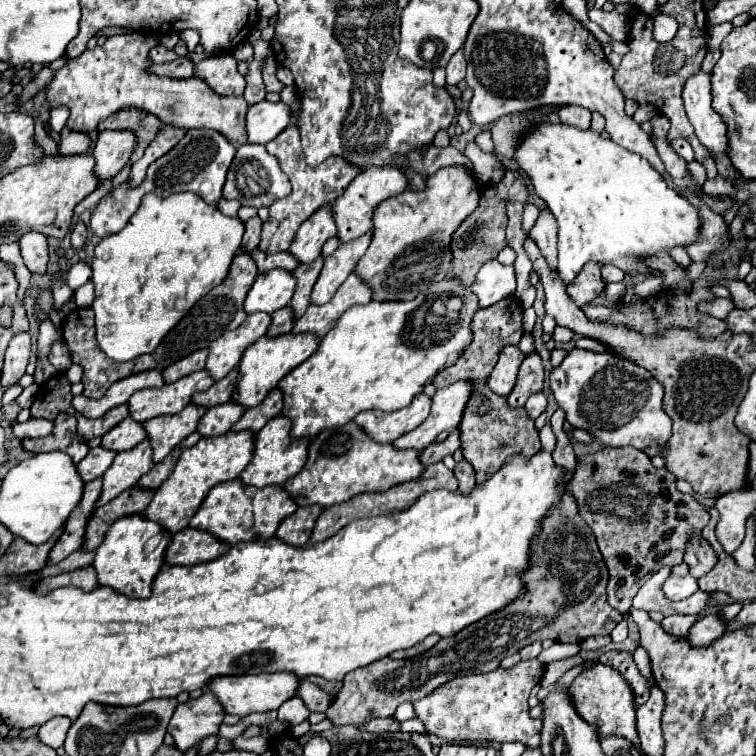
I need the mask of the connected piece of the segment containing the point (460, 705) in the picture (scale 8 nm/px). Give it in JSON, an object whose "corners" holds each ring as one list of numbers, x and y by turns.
{"corners":[[520,660,512,668,498,668,496,672,478,676,458,676,450,680,432,696,418,700,414,710,418,718,426,724,428,734,446,738,448,742,522,742,524,746,540,748,542,720,530,718,528,696,530,690,540,682,544,674,544,664,534,660]]}

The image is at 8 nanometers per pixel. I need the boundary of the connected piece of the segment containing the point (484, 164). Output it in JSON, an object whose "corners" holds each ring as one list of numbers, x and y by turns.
{"corners":[[470,142,466,146,464,154,472,160,476,174,484,184,496,184,496,182,500,182,500,178,504,178,504,164,500,162,500,158,496,154,480,150,480,146,476,142]]}

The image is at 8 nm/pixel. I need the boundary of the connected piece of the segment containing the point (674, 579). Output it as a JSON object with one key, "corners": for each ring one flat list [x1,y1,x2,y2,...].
{"corners":[[670,576,666,578,666,582,662,584,662,592,668,600,684,600,688,596,692,596,698,590,698,580,688,576]]}

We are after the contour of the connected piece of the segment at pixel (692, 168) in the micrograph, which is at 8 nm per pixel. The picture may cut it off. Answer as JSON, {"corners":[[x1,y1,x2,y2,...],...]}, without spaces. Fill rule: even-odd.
{"corners":[[692,161,688,164,688,166,688,174,693,179,695,187,698,189,702,189,704,182,707,178,706,169,698,161]]}

